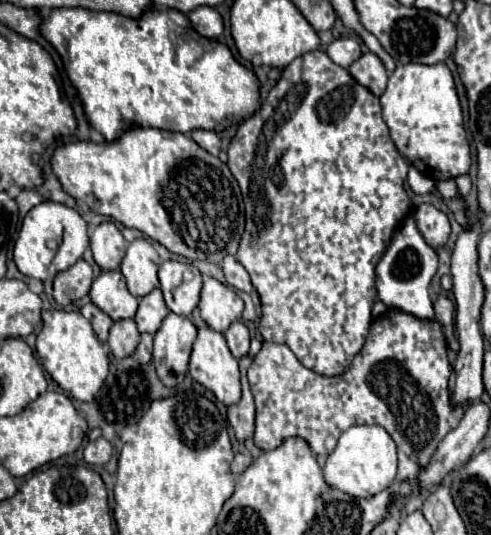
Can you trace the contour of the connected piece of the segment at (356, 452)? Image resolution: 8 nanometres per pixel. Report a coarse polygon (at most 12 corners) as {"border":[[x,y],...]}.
{"border":[[352,426],[324,480],[368,498],[394,482],[396,444],[382,426]]}

